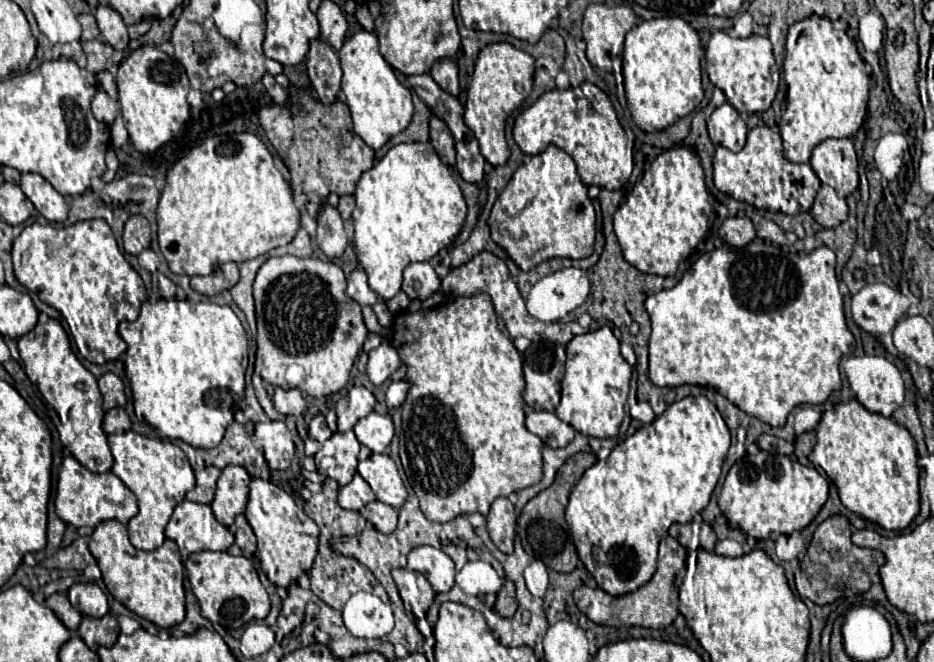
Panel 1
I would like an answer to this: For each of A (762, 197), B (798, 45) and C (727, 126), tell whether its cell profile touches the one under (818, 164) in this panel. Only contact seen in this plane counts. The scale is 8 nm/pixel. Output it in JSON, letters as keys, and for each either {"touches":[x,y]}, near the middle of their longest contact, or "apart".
{"A":{"touches":[815,173]},"B":{"touches":[824,140]},"C":"apart"}

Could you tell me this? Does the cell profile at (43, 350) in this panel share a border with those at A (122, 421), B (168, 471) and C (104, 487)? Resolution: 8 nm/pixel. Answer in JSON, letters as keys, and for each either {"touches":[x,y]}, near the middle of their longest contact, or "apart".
{"A":{"touches":[101,425]},"B":{"touches":[111,452]},"C":{"touches":[86,466]}}

